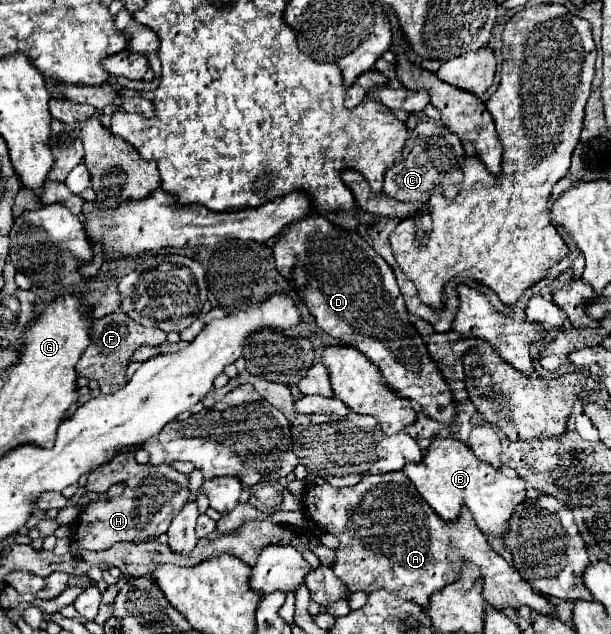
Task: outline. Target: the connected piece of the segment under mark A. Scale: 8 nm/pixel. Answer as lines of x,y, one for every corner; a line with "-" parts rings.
403,472
365,476
353,488
335,488
327,482
311,486
305,494
303,510
325,532
339,538
341,544
335,550
333,572
347,584
349,592
363,590
371,594
385,588
425,608
431,594
461,576
463,562
473,562
485,580
483,596
491,608
519,610
527,606
535,612
555,616
553,604
489,546
467,508
463,508
459,520
443,522

